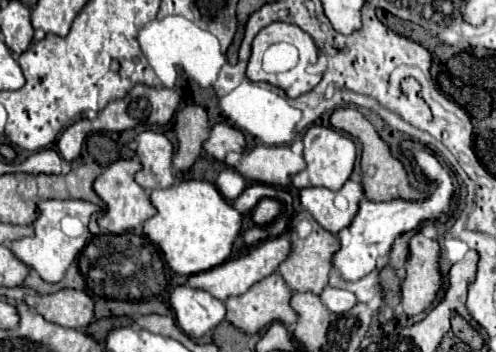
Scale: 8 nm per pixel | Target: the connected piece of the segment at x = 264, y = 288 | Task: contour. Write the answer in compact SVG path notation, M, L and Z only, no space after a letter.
M278 272L270 274L268 278L260 280L256 286L252 286L246 294L242 296L236 296L236 298L228 298L226 302L226 308L228 308L228 320L240 328L242 332L248 332L248 334L254 334L258 330L262 330L264 326L272 324L272 322L282 322L286 324L290 330L292 326L298 324L298 314L294 312L294 308L290 306L290 298L292 298L292 290L288 288L288 284L280 278Z

